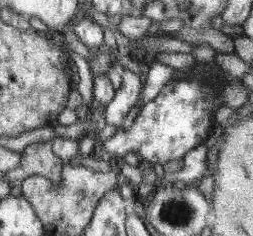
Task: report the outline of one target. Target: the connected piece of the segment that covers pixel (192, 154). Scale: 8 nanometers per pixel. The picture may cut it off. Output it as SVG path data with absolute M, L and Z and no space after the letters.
M199 146L189 151L184 156L184 165L181 170L173 173L165 173L164 184L192 184L201 179L201 177L209 175L211 170L207 166L208 151L205 146Z

